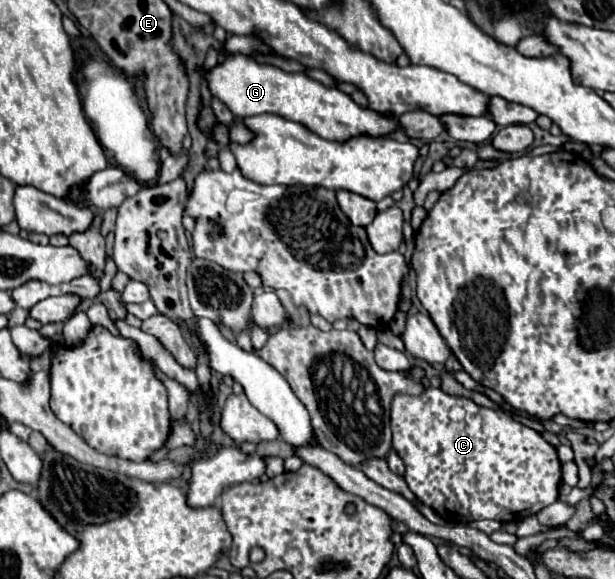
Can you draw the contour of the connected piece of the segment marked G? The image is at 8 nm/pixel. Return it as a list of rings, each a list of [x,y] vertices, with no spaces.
[[[230,54],[212,70],[200,68],[198,72],[208,82],[208,90],[212,92],[212,96],[224,102],[234,116],[244,118],[266,112],[278,114],[286,120],[304,124],[326,140],[348,140],[360,134],[386,136],[398,128],[398,120],[394,116],[388,118],[370,108],[360,108],[348,94],[336,88],[326,88],[306,74],[290,74],[278,66],[258,62],[246,54]]]

